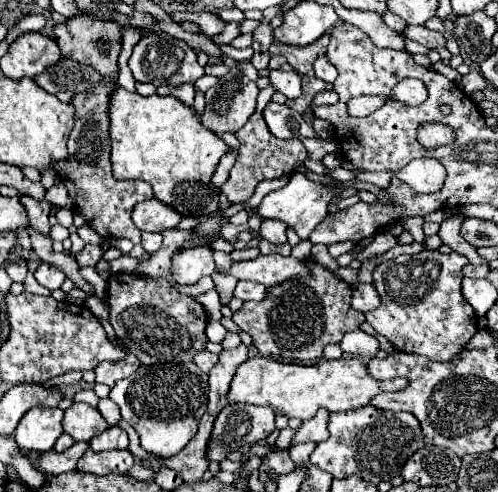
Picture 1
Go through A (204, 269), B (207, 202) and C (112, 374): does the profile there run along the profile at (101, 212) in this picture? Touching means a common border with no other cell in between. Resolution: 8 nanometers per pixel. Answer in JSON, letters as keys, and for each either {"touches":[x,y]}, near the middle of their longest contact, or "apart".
{"A":"apart","B":{"touches":[110,151]},"C":"apart"}

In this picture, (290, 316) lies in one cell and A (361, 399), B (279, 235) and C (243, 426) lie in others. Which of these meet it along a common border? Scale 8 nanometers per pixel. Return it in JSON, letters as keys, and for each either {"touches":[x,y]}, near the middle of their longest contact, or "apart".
{"A":{"touches":[277,359]},"B":"apart","C":"apart"}

